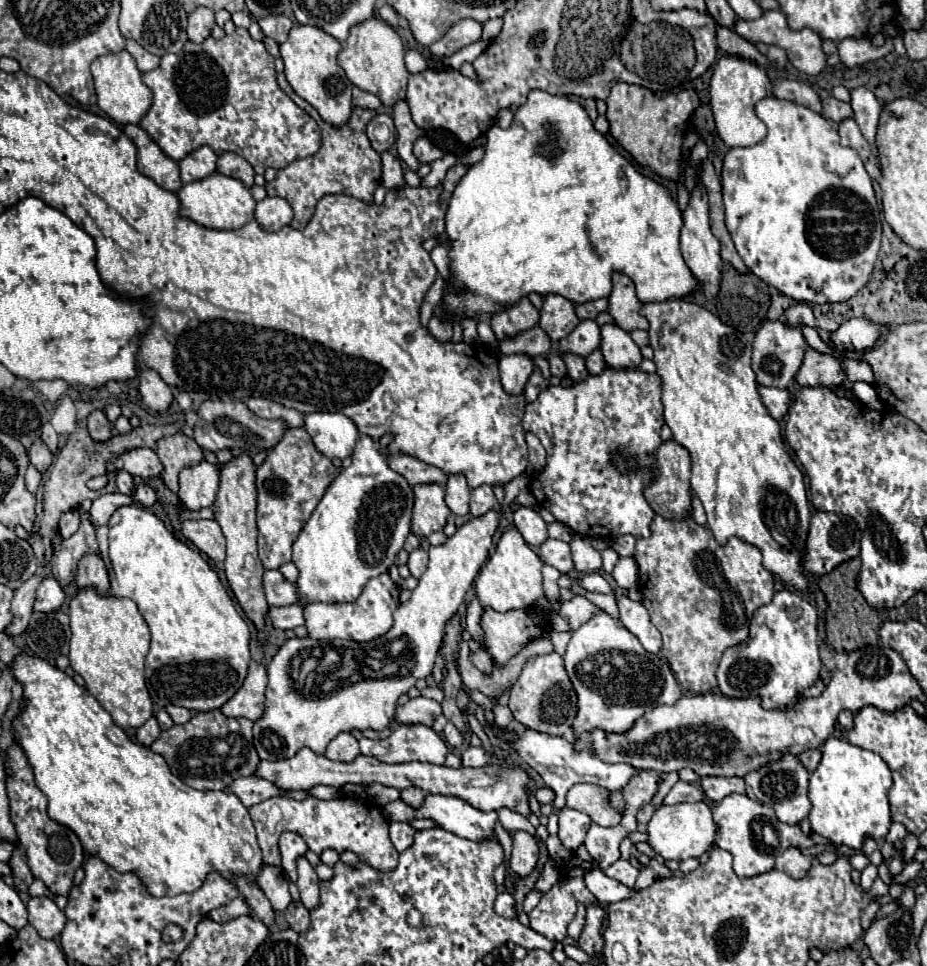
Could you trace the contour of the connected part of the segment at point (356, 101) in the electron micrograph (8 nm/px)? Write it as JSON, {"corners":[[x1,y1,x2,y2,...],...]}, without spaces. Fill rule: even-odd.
{"corners":[[353,87,353,105,355,107,363,107,363,109,371,109,371,111,377,111,381,107,381,101,375,95,371,95,367,91,361,91,359,87]]}

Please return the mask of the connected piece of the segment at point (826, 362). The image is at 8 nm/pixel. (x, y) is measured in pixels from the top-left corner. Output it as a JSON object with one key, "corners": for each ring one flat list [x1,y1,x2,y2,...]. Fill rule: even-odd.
{"corners":[[807,349,795,379,803,387,823,385,835,389,845,381,845,369,835,355,825,355,815,349]]}

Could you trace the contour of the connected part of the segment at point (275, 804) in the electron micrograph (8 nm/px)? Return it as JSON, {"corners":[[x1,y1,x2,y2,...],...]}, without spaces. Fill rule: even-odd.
{"corners":[[271,797,263,803,249,807,251,819,257,829,257,839,263,851,263,863,281,867,279,855,279,835,283,831,299,833,307,847,321,855,325,849,333,849,337,853,353,851,365,865,377,871,393,871,397,867,399,853,395,851,389,839,389,825,381,815,381,809,375,803,357,801,351,797,339,797,331,801,321,801,317,797,307,797,305,801,295,801,289,797]]}

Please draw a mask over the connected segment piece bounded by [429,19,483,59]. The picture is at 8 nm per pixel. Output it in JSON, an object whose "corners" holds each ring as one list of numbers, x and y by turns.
{"corners":[[463,19,455,27,451,27,447,31,447,35,443,35,443,39,433,43,429,49,439,59,449,57,449,55,457,53,459,49,463,49,465,45,471,45,471,43,479,41,481,39,481,27,483,25,475,23,473,19]]}

